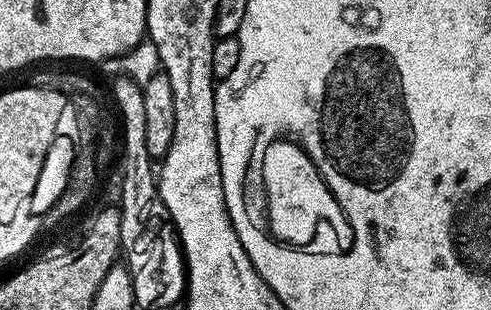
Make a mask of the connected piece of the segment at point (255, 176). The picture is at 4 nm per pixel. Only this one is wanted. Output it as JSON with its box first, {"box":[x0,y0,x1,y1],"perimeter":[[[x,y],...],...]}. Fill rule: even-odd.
{"box":[239,123,359,259],"perimeter":[[[263,123],[263,127],[255,127],[255,135],[251,135],[251,151],[247,151],[247,164],[243,170],[243,183],[239,183],[239,195],[243,195],[243,211],[247,215],[247,223],[251,223],[251,227],[255,227],[255,231],[259,231],[259,235],[263,235],[263,239],[267,239],[267,243],[275,243],[275,247],[283,247],[283,251],[287,251],[287,255],[295,255],[295,259],[347,259],[347,255],[355,255],[355,243],[359,243],[359,235],[355,235],[355,223],[351,223],[351,211],[347,211],[347,207],[343,207],[343,199],[339,199],[339,195],[335,195],[335,187],[331,187],[331,179],[327,179],[327,175],[323,175],[323,167],[319,167],[319,163],[315,163],[315,155],[310,156],[311,151],[306,151],[307,147],[302,139],[298,139],[294,132],[283,134],[283,127],[279,127],[279,123]],[[278,143],[285,143],[295,147],[311,165],[311,173],[315,173],[317,181],[323,185],[325,193],[333,199],[333,203],[339,209],[339,215],[343,219],[343,225],[347,225],[349,229],[349,245],[337,253],[323,253],[323,251],[311,251],[311,247],[305,247],[297,241],[289,241],[278,233],[279,226],[272,223],[271,217],[271,199],[268,196],[269,187],[267,187],[267,179],[265,179],[265,157],[267,151],[271,147],[278,146]]]}

